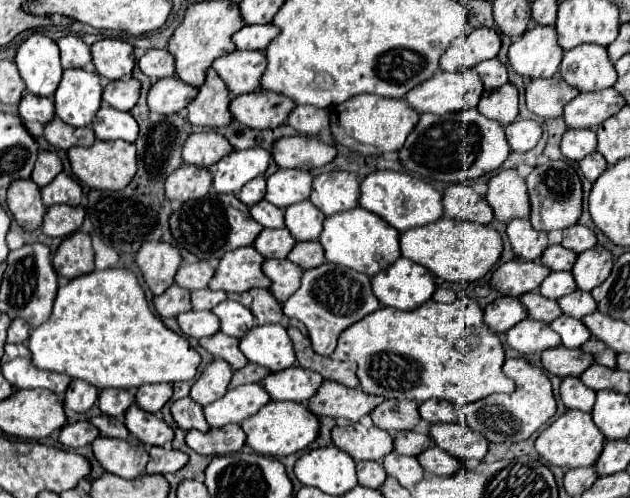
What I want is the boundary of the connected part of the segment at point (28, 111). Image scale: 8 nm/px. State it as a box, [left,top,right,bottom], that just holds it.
[18,93,56,123]

